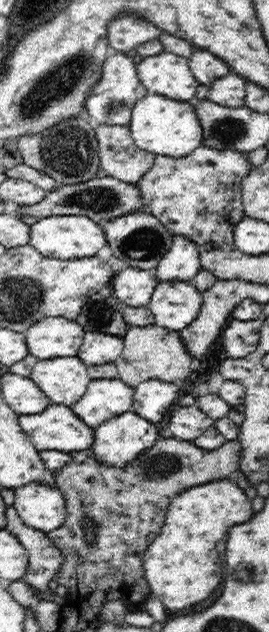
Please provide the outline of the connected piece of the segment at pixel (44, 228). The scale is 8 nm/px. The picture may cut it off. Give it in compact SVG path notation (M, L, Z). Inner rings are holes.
M47 216L30 226L29 243L46 258L72 260L96 255L102 246L106 246L107 238L99 224L87 216Z

